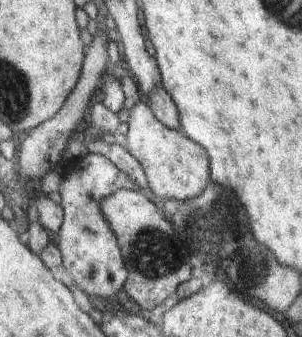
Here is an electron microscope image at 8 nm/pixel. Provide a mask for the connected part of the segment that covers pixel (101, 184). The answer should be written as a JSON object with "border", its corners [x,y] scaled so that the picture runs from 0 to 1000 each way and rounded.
{"border":[[[285,454],[265,475],[225,475],[205,499],[209,531],[195,573],[205,585],[212,665],[192,691],[192,736],[212,792],[245,840],[291,878],[397,884],[397,858],[427,831],[427,804],[387,694],[348,644],[338,599],[404,561],[460,567],[467,558],[421,513],[331,457]]]}

